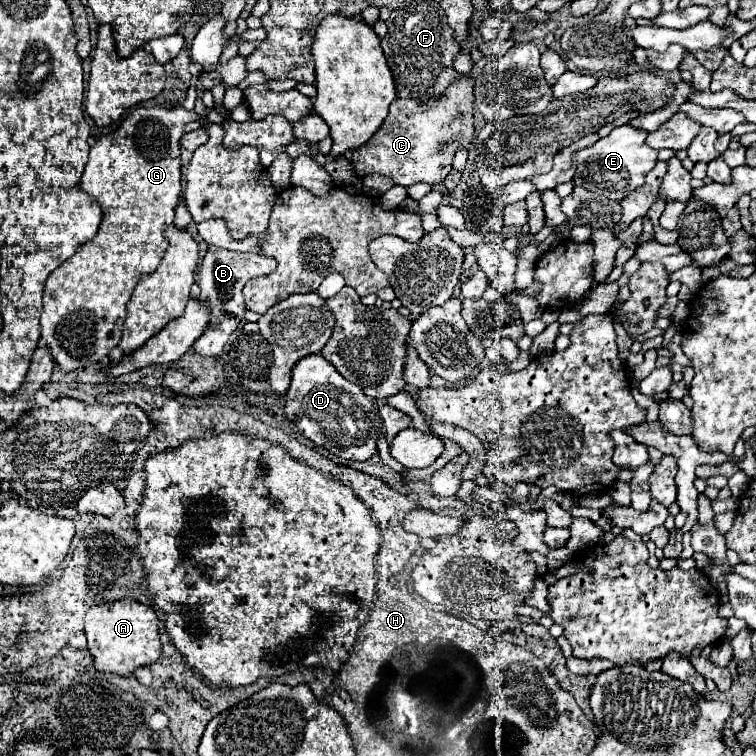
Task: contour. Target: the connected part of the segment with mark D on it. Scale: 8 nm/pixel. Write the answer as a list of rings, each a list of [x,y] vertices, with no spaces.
[[[320,354],[302,358],[292,370],[292,384],[286,392],[286,416],[296,424],[298,432],[328,452],[358,462],[370,460],[378,448],[376,440],[384,432],[376,422],[372,400],[358,386],[352,386],[338,370]]]

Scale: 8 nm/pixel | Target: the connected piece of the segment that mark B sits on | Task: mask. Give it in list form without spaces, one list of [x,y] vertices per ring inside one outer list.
[[[210,246],[202,266],[200,266],[200,300],[208,306],[210,310],[210,320],[208,320],[208,328],[202,332],[202,336],[196,340],[194,350],[202,356],[214,356],[218,358],[222,354],[222,348],[226,344],[226,340],[230,338],[230,334],[238,328],[238,324],[244,318],[246,306],[244,306],[244,296],[242,296],[242,288],[244,284],[252,278],[252,276],[264,276],[270,274],[276,268],[276,260],[274,258],[264,258],[260,254],[242,254],[242,252],[232,252],[232,250],[224,250],[224,248],[216,248]]]

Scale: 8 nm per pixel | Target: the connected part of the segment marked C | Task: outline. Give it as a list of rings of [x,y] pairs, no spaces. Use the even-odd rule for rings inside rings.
[[[456,78],[444,94],[430,98],[428,102],[420,102],[416,98],[396,98],[390,104],[390,114],[386,116],[382,128],[372,136],[372,140],[352,154],[352,166],[356,174],[382,174],[392,178],[400,186],[410,186],[414,182],[440,184],[452,170],[454,154],[462,148],[470,148],[474,138],[474,122],[472,122],[472,102],[474,102],[474,78]]]

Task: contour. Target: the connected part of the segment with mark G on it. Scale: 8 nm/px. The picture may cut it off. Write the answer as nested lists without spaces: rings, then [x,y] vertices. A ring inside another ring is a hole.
[[[154,106],[154,108],[134,108],[134,110],[120,122],[122,126],[120,126],[118,130],[114,130],[114,132],[108,134],[108,136],[102,136],[102,138],[90,148],[90,158],[88,158],[88,162],[86,162],[86,168],[84,168],[80,186],[82,186],[90,196],[94,196],[94,198],[100,202],[104,216],[102,216],[98,234],[96,234],[90,242],[78,246],[76,254],[74,254],[70,260],[66,260],[62,266],[58,266],[58,268],[48,276],[48,280],[46,280],[46,284],[44,284],[44,308],[42,308],[40,317],[42,340],[46,342],[46,346],[50,348],[56,364],[58,364],[64,372],[72,372],[72,370],[76,370],[76,368],[100,368],[100,360],[102,360],[104,356],[108,356],[108,352],[110,352],[114,346],[118,346],[120,336],[122,336],[122,324],[124,324],[124,320],[126,320],[126,304],[128,304],[128,300],[130,300],[130,296],[132,296],[134,286],[138,284],[138,280],[142,278],[142,274],[152,274],[152,272],[158,268],[158,264],[160,264],[160,260],[162,260],[162,256],[164,256],[164,252],[166,252],[168,240],[166,240],[162,234],[164,234],[164,230],[174,222],[174,208],[176,208],[176,204],[178,204],[180,186],[182,186],[182,178],[180,178],[180,176],[182,176],[182,174],[180,174],[180,138],[182,138],[182,134],[184,134],[184,126],[186,126],[190,120],[196,120],[196,118],[200,118],[196,112],[186,112],[182,106],[176,106],[176,108],[170,108],[170,110],[164,110],[164,108],[160,108],[160,106]]]

